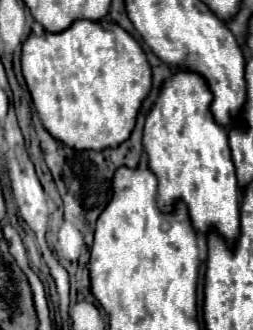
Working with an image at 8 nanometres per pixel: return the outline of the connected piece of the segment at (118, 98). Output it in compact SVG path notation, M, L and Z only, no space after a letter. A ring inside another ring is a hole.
M77 20L59 34L31 34L23 44L21 68L45 130L55 140L71 146L73 150L101 152L105 148L123 144L135 128L143 100L151 92L151 66L145 52L133 36L129 36L119 24L111 20Z

